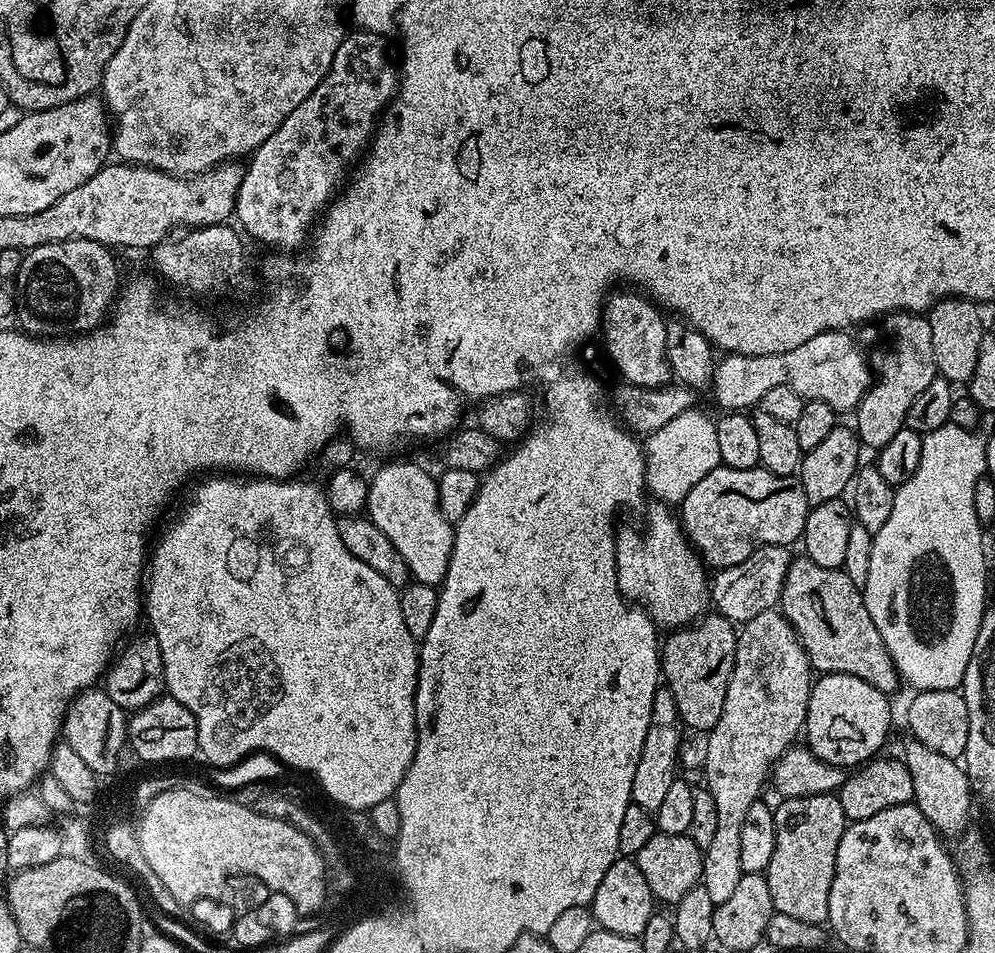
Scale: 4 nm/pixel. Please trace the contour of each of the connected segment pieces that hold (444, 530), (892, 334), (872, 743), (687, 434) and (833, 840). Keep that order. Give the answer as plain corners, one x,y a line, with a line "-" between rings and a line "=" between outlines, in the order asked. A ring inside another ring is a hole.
396,460
393,464
384,464
368,480
368,498
366,501
366,515
368,519
394,542
394,547
402,558
406,558
409,577
418,584
431,584
439,586
446,578
446,570
450,566
450,554
452,553
453,521
448,520
442,514
438,502
438,490
436,489
437,477
431,476
420,464
411,464
408,460
=
918,312
883,313
875,322
865,323
859,332
859,343
874,375
866,394
860,399
860,405
854,409
854,431
865,449
878,450
886,446
898,430
906,427
914,398
918,398
918,394
934,382
938,374
934,362
934,342
927,315
=
825,672
813,683
812,693
808,696
808,713
802,729
808,735
806,746
822,762
833,764
845,770
863,766
877,755
876,752
884,744
888,736
888,727
892,724
892,708
888,705
889,697
885,693
874,690
870,682
862,682
862,678
854,678
850,674
834,674
=
693,406
687,408
678,418
666,422
666,426
654,430
643,441
644,449
644,482
649,493
652,492
657,501
663,502
669,506
678,506
694,490
694,485
702,482
710,470
721,467
720,455
718,454
718,430
716,429
716,420
708,417
706,413
699,412
699,407
=
836,794
790,796
775,805
774,854
767,870
770,898
775,911
802,922
823,925
830,910
830,886
838,858
838,842
846,827
842,802

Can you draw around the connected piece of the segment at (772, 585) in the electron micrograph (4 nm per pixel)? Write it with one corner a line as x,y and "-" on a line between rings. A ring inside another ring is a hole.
767,544
754,550
750,558
738,562
738,566
719,569
710,580
710,600
715,611
737,626
743,626
750,618
758,618
758,614
773,611
779,605
786,570
794,558
788,552
791,551
783,544

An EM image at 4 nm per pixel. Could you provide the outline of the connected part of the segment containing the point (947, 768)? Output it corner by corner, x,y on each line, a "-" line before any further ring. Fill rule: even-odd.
913,738
907,741
902,759
904,765
910,770
914,787
913,803
916,808
922,810
922,814
926,815
927,820
941,835
961,837
969,829
968,820
972,804
974,808
974,797
969,786
967,772
957,759
934,752

